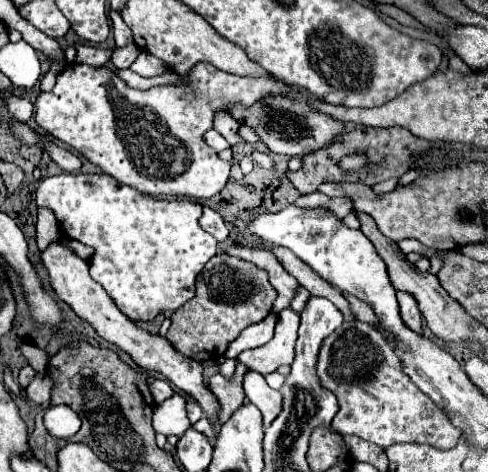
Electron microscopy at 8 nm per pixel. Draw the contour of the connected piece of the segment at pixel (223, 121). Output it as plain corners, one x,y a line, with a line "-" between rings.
218,112
214,114
214,128
234,146
234,144
242,144
244,140
236,134
236,130
240,128
240,124
226,112

